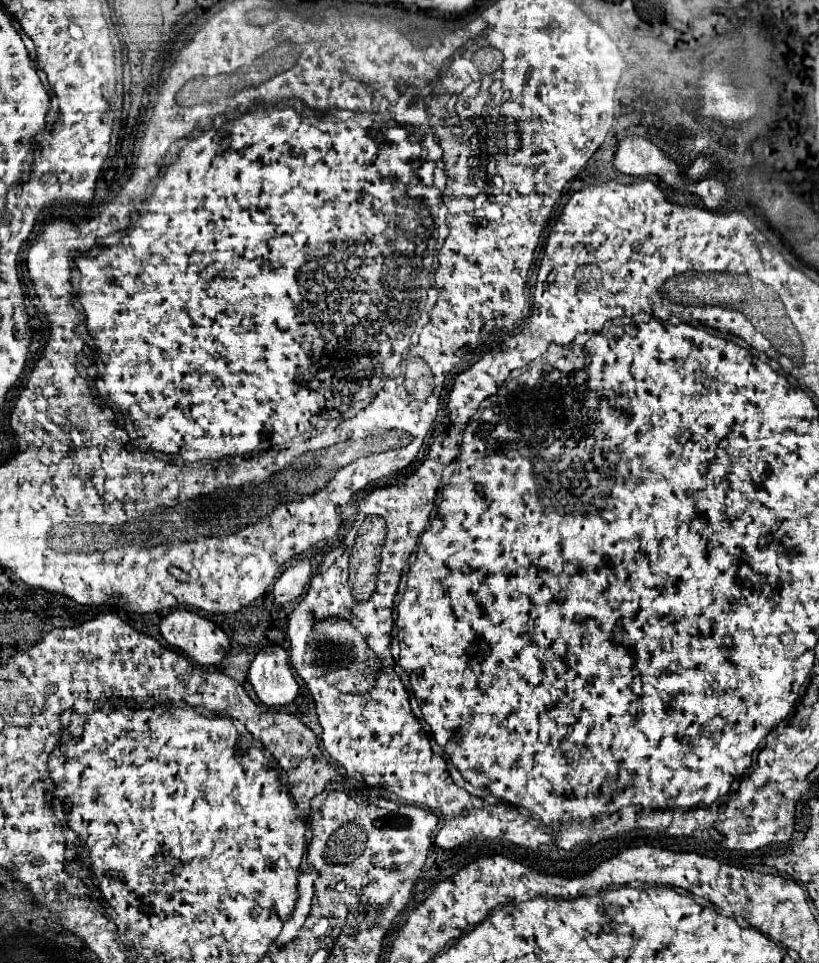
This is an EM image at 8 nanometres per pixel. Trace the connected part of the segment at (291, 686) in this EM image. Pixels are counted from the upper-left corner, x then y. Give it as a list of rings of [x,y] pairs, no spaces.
[[[269,645],[257,653],[249,667],[249,681],[259,701],[269,707],[293,703],[299,693],[299,685],[281,645]]]

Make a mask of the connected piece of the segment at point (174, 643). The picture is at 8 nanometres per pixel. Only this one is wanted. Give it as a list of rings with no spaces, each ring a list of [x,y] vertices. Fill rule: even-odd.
[[[177,609],[177,611],[169,613],[167,617],[163,617],[159,623],[159,633],[171,647],[181,649],[187,657],[191,657],[199,665],[217,665],[223,661],[223,657],[231,649],[229,637],[213,621],[201,617],[193,611],[187,611],[187,609]]]

